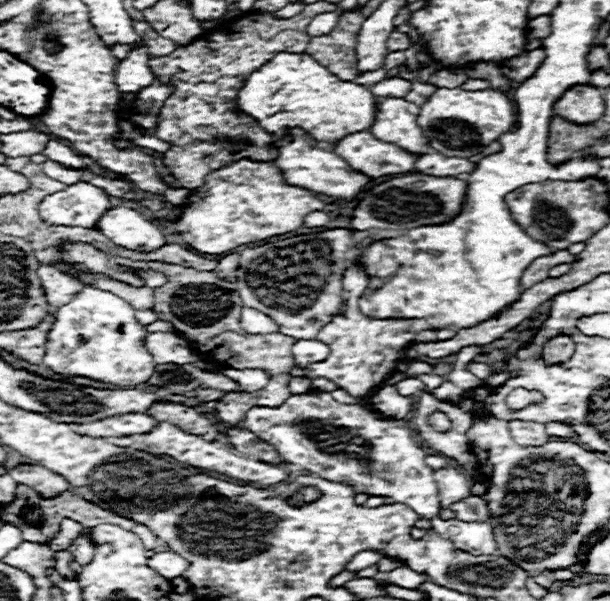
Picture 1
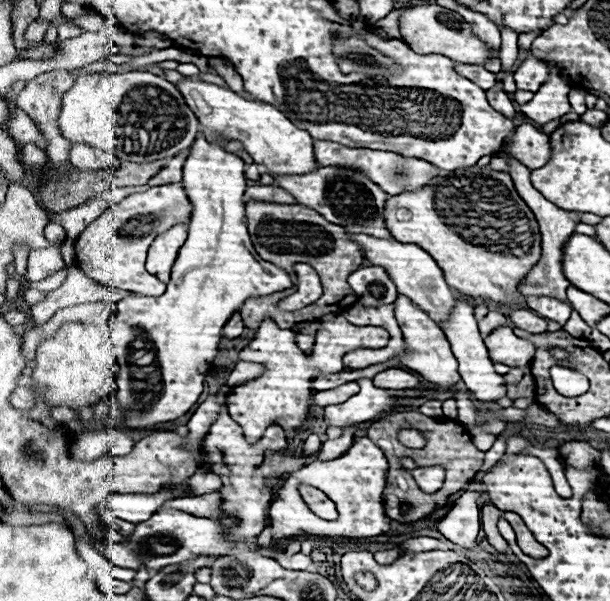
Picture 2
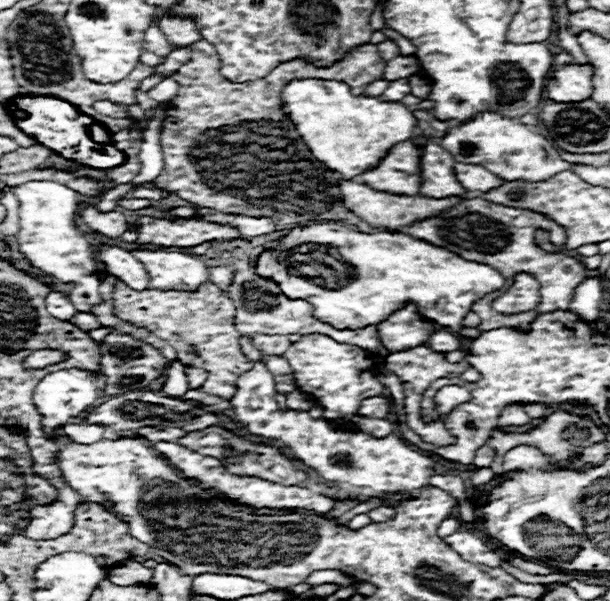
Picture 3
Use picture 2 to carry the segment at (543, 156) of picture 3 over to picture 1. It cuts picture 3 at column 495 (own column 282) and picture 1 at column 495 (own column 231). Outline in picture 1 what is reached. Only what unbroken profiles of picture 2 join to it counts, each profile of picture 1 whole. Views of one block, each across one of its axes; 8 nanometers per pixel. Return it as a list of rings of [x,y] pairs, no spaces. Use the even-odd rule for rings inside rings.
[[[436,88],[436,92],[420,106],[416,124],[424,128],[430,146],[444,156],[470,158],[480,154],[490,142],[498,140],[500,134],[514,126],[514,104],[500,90],[462,90],[458,88]]]

